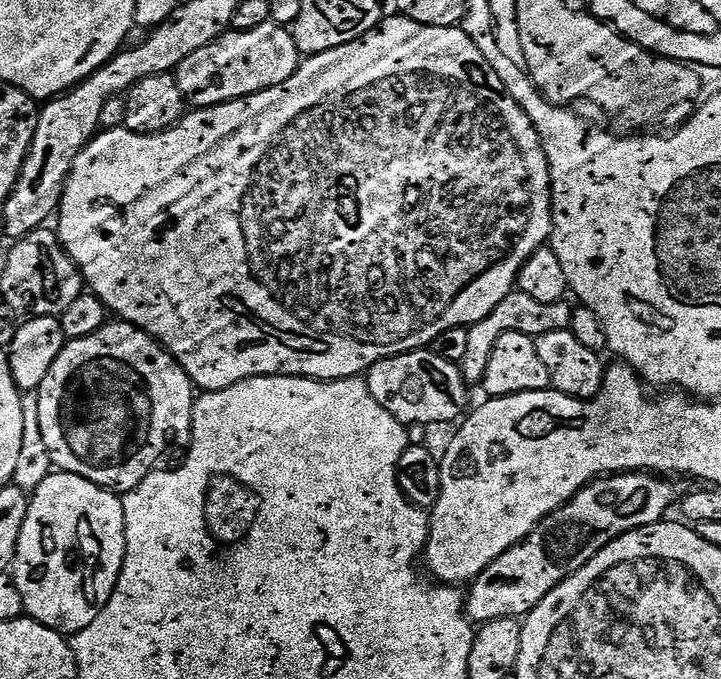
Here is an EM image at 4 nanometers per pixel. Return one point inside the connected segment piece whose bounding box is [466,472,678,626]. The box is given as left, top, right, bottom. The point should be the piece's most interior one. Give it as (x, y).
(609, 507)

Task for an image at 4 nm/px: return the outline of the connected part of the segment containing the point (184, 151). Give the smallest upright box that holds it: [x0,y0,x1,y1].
[59,14,552,392]

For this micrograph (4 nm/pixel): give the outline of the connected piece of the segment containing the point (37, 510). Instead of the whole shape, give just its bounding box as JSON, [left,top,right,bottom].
[10,470,125,634]

